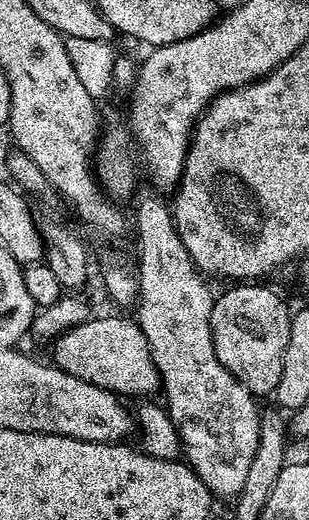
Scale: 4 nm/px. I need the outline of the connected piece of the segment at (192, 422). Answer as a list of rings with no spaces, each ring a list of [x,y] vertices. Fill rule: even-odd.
[[[146,195],[138,203],[138,212],[135,213],[134,219],[132,215],[132,223],[133,226],[134,223],[138,226],[138,267],[136,266],[136,274],[138,276],[136,308],[138,307],[138,315],[136,314],[136,322],[148,341],[150,352],[152,353],[152,361],[158,366],[160,387],[163,392],[166,390],[164,406],[170,413],[170,419],[174,423],[174,427],[178,430],[178,441],[181,450],[184,452],[185,462],[197,473],[200,481],[204,481],[204,485],[210,490],[211,496],[230,495],[229,497],[237,497],[240,489],[244,489],[244,481],[248,478],[248,469],[252,466],[252,457],[256,457],[256,445],[260,441],[260,421],[258,420],[260,407],[254,404],[257,403],[255,396],[251,395],[248,389],[244,389],[244,385],[240,385],[240,381],[236,381],[236,377],[232,377],[232,373],[228,373],[228,369],[224,369],[224,365],[220,365],[220,361],[216,357],[216,349],[212,341],[212,329],[210,328],[212,305],[216,295],[215,292],[210,292],[210,287],[206,284],[209,282],[203,278],[198,268],[195,267],[188,249],[184,249],[184,245],[180,241],[180,233],[178,232],[177,225],[174,223],[171,204],[167,200],[165,203],[158,195]]]

